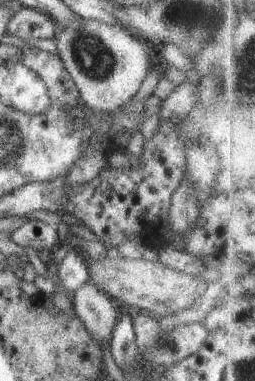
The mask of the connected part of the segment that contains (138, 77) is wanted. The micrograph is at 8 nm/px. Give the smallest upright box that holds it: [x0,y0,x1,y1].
[53,18,151,113]

